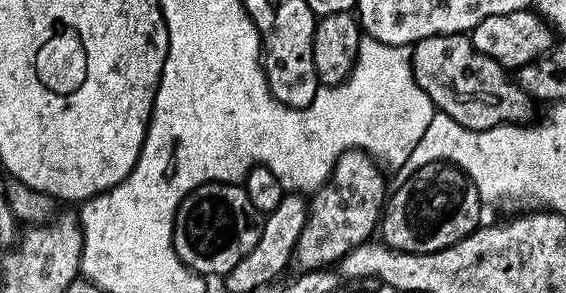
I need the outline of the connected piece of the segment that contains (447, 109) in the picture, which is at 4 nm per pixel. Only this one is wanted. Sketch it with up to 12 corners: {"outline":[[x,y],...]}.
{"outline":[[457,32],[419,40],[410,65],[460,126],[524,124],[535,105]]}

